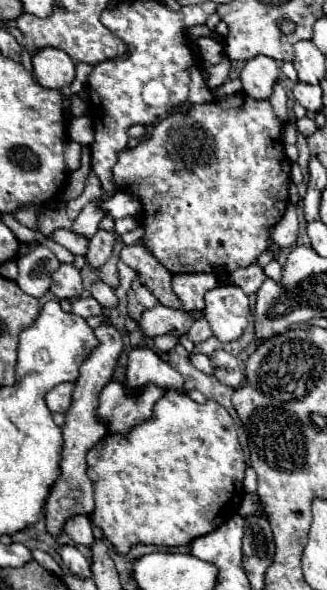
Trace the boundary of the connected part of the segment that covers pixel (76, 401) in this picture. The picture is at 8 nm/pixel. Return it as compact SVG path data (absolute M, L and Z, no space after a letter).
M104 321L102 325L98 325L94 329L94 335L98 339L98 345L80 365L80 377L74 383L72 405L66 413L66 425L62 427L64 447L62 447L62 461L60 461L60 477L56 479L46 499L46 527L52 535L58 535L62 531L62 525L70 515L78 515L78 513L90 515L94 511L94 489L92 489L92 481L86 475L86 453L106 435L106 427L96 419L98 395L104 389L104 385L110 383L118 355L122 353L122 335L110 321Z

